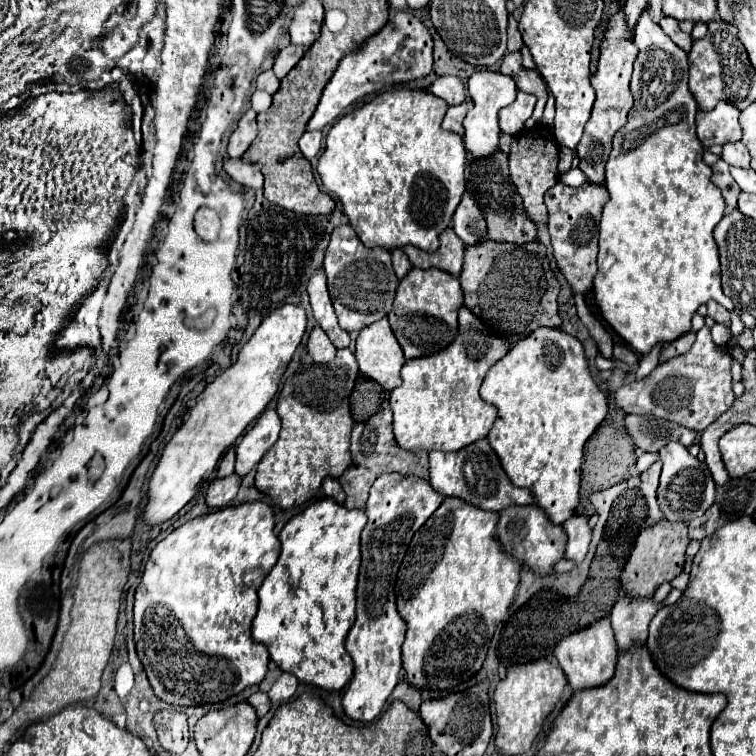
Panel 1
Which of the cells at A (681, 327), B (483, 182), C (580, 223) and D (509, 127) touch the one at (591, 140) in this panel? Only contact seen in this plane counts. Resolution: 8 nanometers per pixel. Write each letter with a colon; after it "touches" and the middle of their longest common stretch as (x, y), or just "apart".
A: touches (628, 111)
B: apart
C: touches (594, 183)
D: apart

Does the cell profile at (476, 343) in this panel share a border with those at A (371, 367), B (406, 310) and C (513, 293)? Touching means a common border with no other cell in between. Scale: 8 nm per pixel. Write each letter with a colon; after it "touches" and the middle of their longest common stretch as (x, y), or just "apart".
A: touches (400, 376)
B: touches (447, 344)
C: touches (484, 321)

